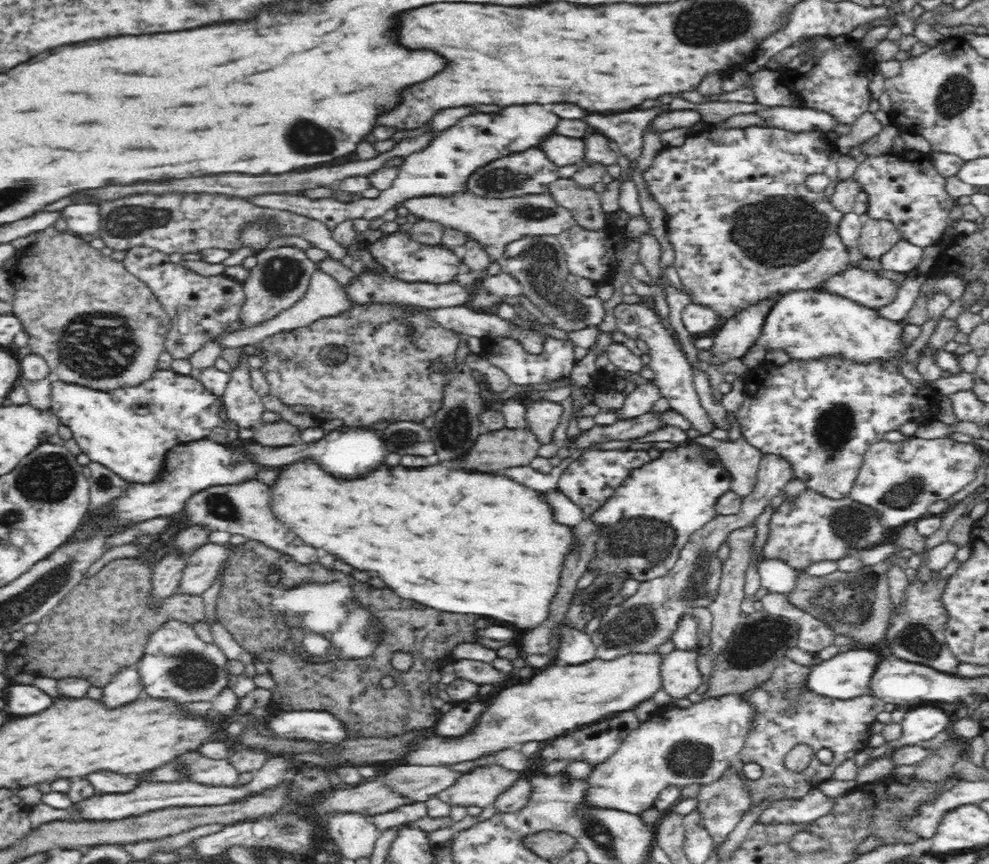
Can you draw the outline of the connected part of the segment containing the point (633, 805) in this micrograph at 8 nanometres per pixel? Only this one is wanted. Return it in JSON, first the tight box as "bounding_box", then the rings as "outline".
{"bounding_box":[578,693,756,816],"outline":[[[730,693],[719,697],[704,698],[687,708],[676,706],[668,711],[666,706],[657,708],[657,713],[649,720],[626,736],[620,748],[603,764],[592,769],[586,783],[588,790],[578,804],[578,809],[618,810],[620,812],[640,816],[642,812],[655,806],[658,796],[668,786],[687,787],[689,785],[711,784],[721,778],[731,766],[734,758],[746,744],[752,730],[752,722],[756,720],[756,706],[746,699],[742,693]]]}

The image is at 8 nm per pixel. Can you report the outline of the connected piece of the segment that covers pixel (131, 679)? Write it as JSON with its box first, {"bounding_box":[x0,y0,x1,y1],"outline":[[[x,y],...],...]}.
{"bounding_box":[102,667,144,706],"outline":[[[126,667],[114,676],[110,684],[103,687],[102,698],[106,704],[120,706],[136,700],[144,692],[144,683],[140,679],[140,671],[137,667]]]}

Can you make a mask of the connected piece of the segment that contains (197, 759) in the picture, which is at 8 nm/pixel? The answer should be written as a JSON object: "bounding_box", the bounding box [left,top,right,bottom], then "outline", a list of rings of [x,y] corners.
{"bounding_box":[174,751,239,786],"outline":[[[197,751],[186,752],[186,755],[174,760],[185,764],[185,774],[189,774],[190,782],[198,782],[207,786],[239,785],[238,770],[227,758],[211,760],[200,757]]]}

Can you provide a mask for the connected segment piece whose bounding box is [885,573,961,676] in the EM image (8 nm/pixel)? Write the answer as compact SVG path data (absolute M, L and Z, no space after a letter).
M932 573L931 580L922 582L919 579L908 582L908 594L904 598L904 606L900 610L893 610L892 622L885 634L885 639L890 648L891 656L896 659L904 659L916 664L924 664L949 674L950 676L960 676L958 666L960 659L954 656L952 649L948 647L945 637L945 624L947 619L946 611L943 610L939 596L945 587L946 579L936 579L938 574Z

